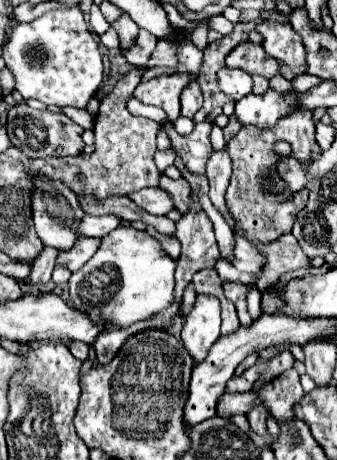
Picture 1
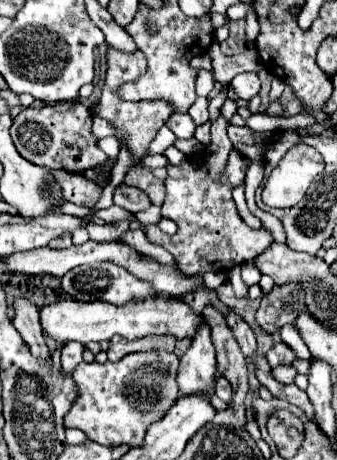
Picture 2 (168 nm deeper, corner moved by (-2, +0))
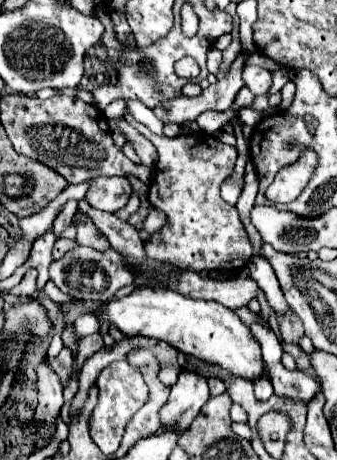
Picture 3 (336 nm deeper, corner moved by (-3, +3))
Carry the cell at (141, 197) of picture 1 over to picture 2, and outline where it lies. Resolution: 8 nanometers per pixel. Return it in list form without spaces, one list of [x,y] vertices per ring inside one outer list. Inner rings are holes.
[[[120,184],[116,190],[114,190],[114,204],[130,210],[130,212],[140,212],[140,210],[146,210],[150,208],[150,198],[138,190],[138,188],[130,188],[126,184]]]

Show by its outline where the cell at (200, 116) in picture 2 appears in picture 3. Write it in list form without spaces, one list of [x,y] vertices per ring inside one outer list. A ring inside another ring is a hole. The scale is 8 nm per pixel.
[[[231,109],[223,111],[223,113],[219,113],[219,111],[207,111],[207,113],[201,113],[201,115],[197,117],[197,125],[199,125],[201,131],[205,131],[205,133],[209,133],[209,135],[215,135],[215,133],[219,133],[219,129],[221,129],[231,117],[233,117],[233,111],[231,111]]]

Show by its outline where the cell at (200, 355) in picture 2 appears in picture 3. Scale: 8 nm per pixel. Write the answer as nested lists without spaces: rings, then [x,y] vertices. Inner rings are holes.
[[[183,371],[177,383],[171,387],[171,395],[159,411],[161,427],[173,431],[187,431],[199,409],[209,399],[207,381],[195,373]]]

